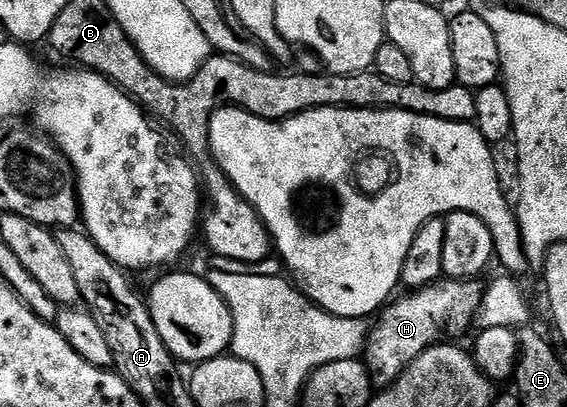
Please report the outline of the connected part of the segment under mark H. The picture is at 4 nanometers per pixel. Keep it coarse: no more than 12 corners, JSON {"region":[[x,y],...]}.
{"region":[[441,280],[389,301],[364,365],[391,386],[443,334],[474,326],[485,292]]}

